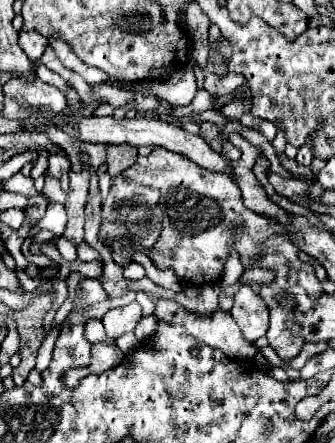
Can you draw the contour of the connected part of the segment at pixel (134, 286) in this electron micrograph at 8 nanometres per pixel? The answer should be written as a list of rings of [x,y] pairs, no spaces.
[[[142,277],[142,279],[136,279],[136,281],[130,281],[128,289],[130,289],[130,291],[150,291],[150,293],[158,293],[158,295],[162,295],[162,297],[166,297],[166,299],[170,299],[170,295],[176,295],[174,291],[164,289],[164,287],[156,285],[156,283],[152,283],[148,277]]]

